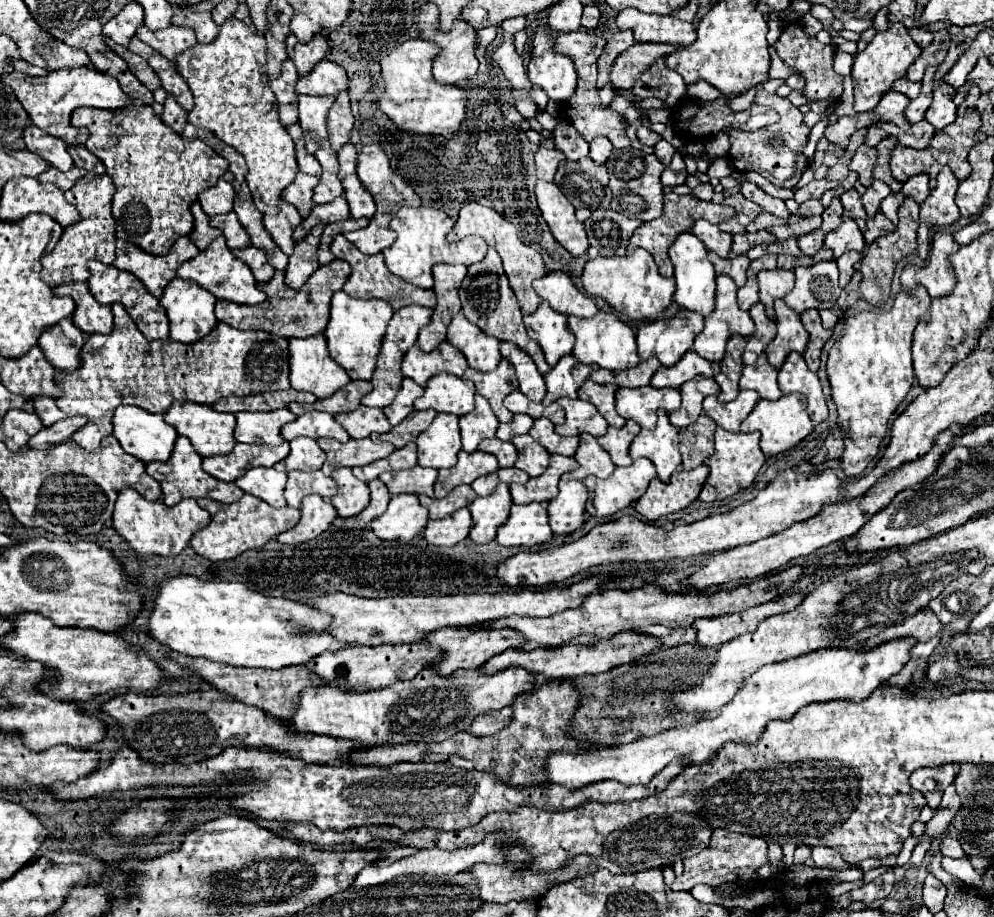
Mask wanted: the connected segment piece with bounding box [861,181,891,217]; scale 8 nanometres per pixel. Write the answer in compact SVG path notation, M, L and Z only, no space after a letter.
M873 181L873 185L861 197L863 199L863 207L865 207L869 217L875 217L875 213L879 213L879 205L889 193L891 193L891 189L883 181Z

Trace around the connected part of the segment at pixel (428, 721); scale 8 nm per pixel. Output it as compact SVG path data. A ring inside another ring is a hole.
M433 667L423 669L415 679L411 681L397 681L389 687L383 689L371 689L371 691L349 691L349 689L339 689L339 687L307 687L301 693L299 699L299 709L295 711L293 721L287 721L289 727L297 731L309 731L317 735L329 735L329 737L343 737L351 741L359 741L365 747L377 747L377 745L393 745L393 743L439 743L455 733L467 731L467 725L479 717L479 713L489 713L495 709L503 709L513 705L515 697L533 691L533 675L525 669L511 667L503 669L493 675L485 675L483 671L457 671L449 677L441 677Z

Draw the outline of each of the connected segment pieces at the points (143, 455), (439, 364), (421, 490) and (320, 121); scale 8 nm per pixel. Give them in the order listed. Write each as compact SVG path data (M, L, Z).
M121 405L121 407L115 409L115 415L113 415L113 435L117 437L117 441L121 443L121 447L129 455L135 455L143 463L167 461L171 451L173 451L173 443L177 439L177 431L171 425L165 423L163 415L151 415L145 409L135 407L135 405Z
M443 341L431 353L425 353L417 345L413 345L403 359L403 375L423 387L437 373L451 373L461 377L465 369L467 369L467 359L449 341Z
M415 465L407 471L391 471L383 473L379 477L385 487L397 495L397 493L413 493L413 495L427 495L433 497L433 483L437 479L437 469L427 469Z
M299 95L299 125L305 133L307 151L313 155L319 141L327 137L327 113L335 97L309 97Z

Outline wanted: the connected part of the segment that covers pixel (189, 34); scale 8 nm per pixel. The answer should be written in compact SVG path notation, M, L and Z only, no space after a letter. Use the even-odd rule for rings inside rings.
M171 25L167 29L161 29L161 31L151 31L147 27L139 27L137 37L143 43L157 49L157 53L167 57L169 61L175 61L175 57L179 53L183 53L185 49L189 49L189 47L193 47L197 43L195 33L191 29L175 27L175 25Z

